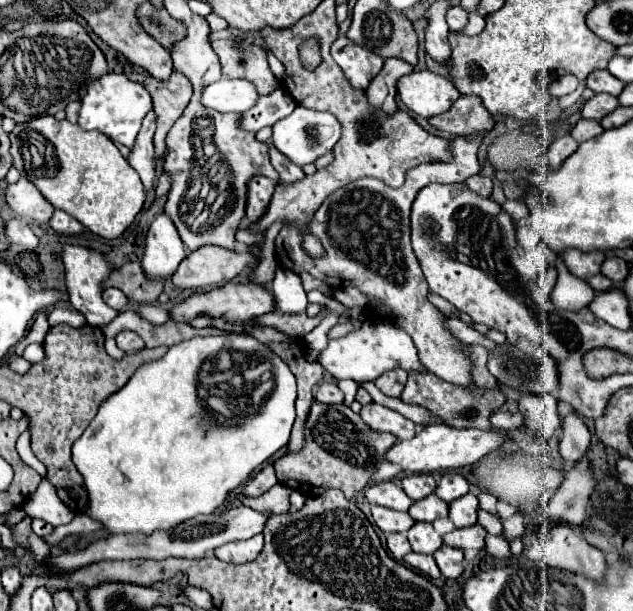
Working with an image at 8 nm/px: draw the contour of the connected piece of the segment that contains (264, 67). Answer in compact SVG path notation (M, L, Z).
M216 40L212 42L214 52L220 58L222 74L226 78L246 78L252 80L262 96L270 94L274 90L274 74L268 66L268 52L266 48L242 40L242 42L230 42L230 40Z

